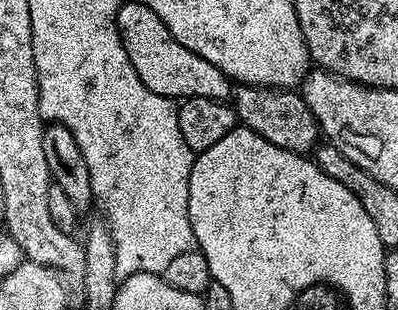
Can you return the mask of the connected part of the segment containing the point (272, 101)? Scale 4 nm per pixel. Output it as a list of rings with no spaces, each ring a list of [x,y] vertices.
[[[241,85],[232,92],[231,106],[237,112],[240,126],[249,127],[259,133],[259,137],[271,141],[271,145],[279,145],[279,149],[305,155],[318,146],[319,128],[315,113],[311,113],[307,101],[296,90]]]

